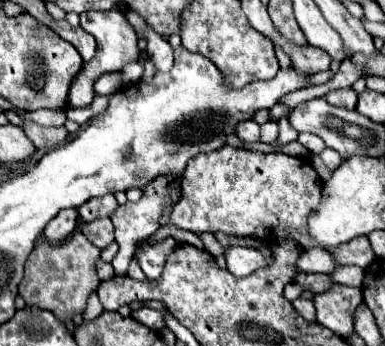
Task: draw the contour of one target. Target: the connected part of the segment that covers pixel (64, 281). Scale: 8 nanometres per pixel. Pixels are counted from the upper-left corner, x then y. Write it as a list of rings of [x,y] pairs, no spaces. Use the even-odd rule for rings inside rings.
[[[76,231],[62,243],[40,243],[34,247],[26,261],[24,277],[20,281],[18,293],[24,297],[26,305],[36,305],[40,309],[54,311],[60,321],[72,319],[74,313],[82,313],[86,299],[98,289],[100,279],[96,275],[96,261],[100,259],[100,249],[96,249],[82,231]]]

